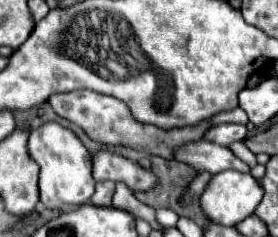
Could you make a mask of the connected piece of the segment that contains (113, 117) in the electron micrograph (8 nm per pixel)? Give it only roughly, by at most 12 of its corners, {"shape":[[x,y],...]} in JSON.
{"shape":[[93,90],[53,94],[51,108],[107,146],[173,158],[213,124],[247,124],[237,107],[211,122],[161,130]]}

